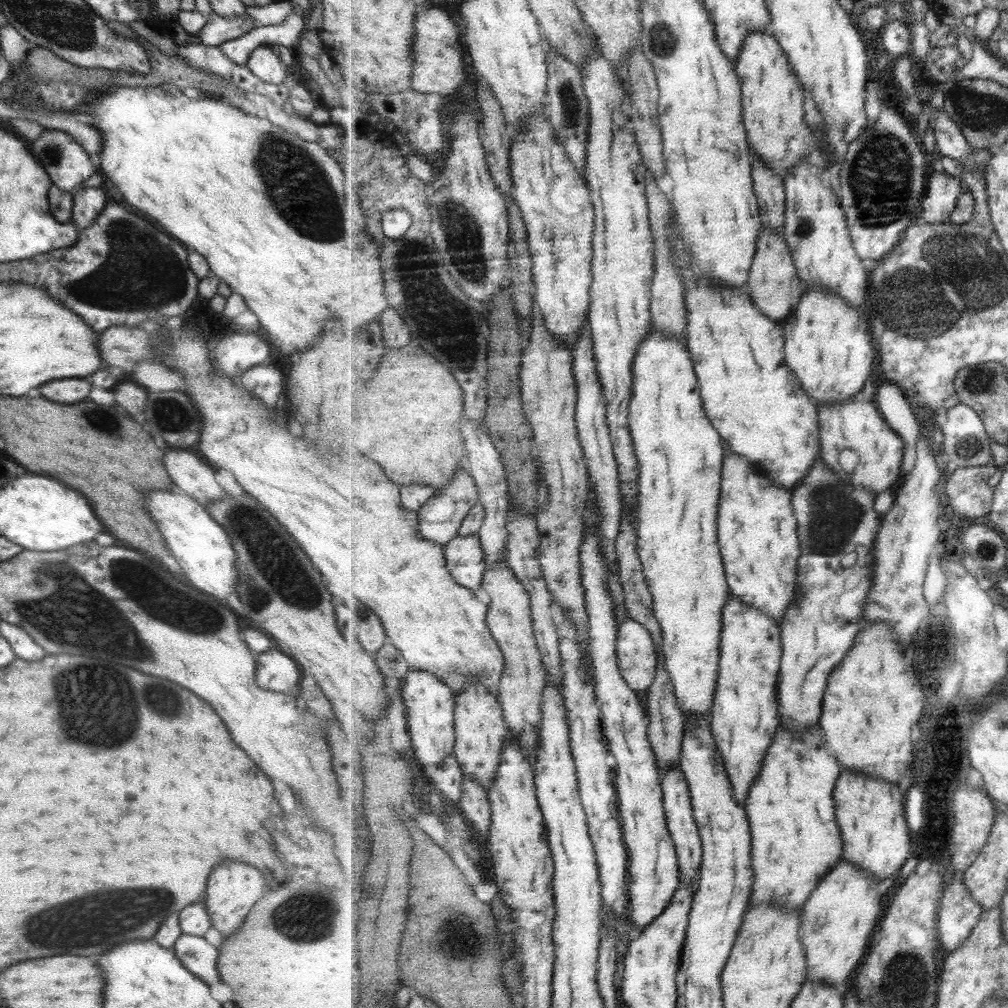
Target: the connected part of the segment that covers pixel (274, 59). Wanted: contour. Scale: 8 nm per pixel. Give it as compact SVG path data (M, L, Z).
M259 45L254 48L244 65L253 76L269 84L279 84L286 77L284 66L270 46Z

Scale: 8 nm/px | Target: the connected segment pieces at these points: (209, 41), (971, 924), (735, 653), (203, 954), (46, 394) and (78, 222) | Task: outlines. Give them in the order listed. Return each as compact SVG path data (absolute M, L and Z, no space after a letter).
M212 11L201 30L193 36L197 37L198 42L202 45L218 47L226 40L243 36L243 34L257 26L258 23L260 21L249 16L229 18L219 16Z
M964 877L947 883L938 922L940 943L947 956L972 935L983 914L983 907L972 897Z
M733 592L729 595L722 617L720 679L710 721L736 792L736 800L744 806L752 784L765 766L765 756L782 726L778 686L784 648L780 626L767 613L742 601Z
M183 934L173 943L172 950L181 964L193 972L201 982L205 984L215 984L217 982L217 972L215 972L215 958L217 950L207 944L202 936Z
M61 378L61 380L51 380L47 384L41 384L37 390L43 398L47 398L51 402L73 404L87 396L89 384L85 380L77 380L77 378Z
M85 187L73 191L71 223L77 230L89 228L97 215L103 211L107 201L98 187Z

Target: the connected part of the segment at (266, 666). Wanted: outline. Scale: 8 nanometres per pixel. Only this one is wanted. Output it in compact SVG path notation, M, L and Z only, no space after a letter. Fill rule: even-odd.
M285 650L256 653L254 661L255 685L259 686L259 689L296 695L302 676L301 670Z

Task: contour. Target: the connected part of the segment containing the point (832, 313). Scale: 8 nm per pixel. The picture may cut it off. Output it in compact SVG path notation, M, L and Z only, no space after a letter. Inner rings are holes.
M807 286L801 302L796 309L793 309L792 316L783 322L786 360L800 380L800 389L807 391L813 402L838 403L850 399L863 390L873 370L875 348L873 348L873 338L869 334L869 326L861 326L861 324L865 324L863 309L850 305L848 300L825 287L807 288Z

